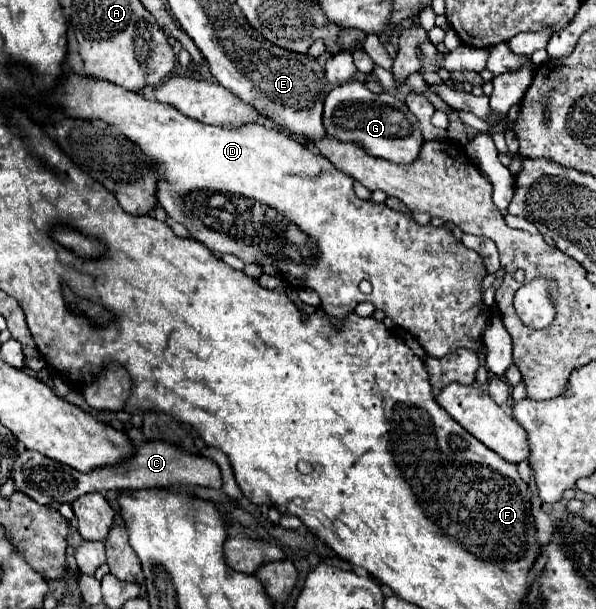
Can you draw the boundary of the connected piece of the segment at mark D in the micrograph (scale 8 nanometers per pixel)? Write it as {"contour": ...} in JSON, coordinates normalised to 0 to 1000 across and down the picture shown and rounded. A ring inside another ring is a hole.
{"contour":[[[124,120],[101,133],[94,153],[81,159],[81,169],[107,179],[117,192],[171,195],[235,238],[262,264],[262,281],[272,291],[265,297],[265,333],[285,360],[305,366],[322,392],[362,419],[389,415],[409,432],[460,435],[497,475],[527,475],[537,484],[537,504],[567,540],[601,498],[621,494],[668,537],[688,544],[721,586],[738,589],[772,570],[802,580],[812,570],[809,544],[819,524],[819,504],[809,494],[809,458],[815,455],[809,422],[779,406],[752,373],[701,369],[688,353],[658,346],[644,333],[601,327],[591,291],[567,281],[547,258],[520,248],[493,225],[443,202],[423,202],[403,212],[342,205],[262,163],[242,163],[235,153],[208,149],[181,133],[131,126]],[[607,458],[624,465],[621,484],[604,481],[601,465]]]}

